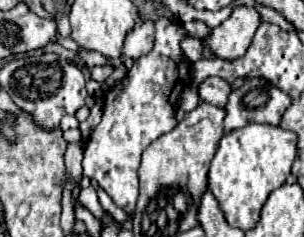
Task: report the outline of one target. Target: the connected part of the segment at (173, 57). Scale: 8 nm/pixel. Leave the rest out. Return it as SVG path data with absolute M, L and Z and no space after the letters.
M172 18L156 22L156 40L150 54L138 58L122 82L116 82L106 92L102 120L94 128L90 140L84 144L84 176L96 180L110 198L128 214L136 208L138 198L138 166L146 146L170 132L176 122L176 104L190 82L190 66L180 50L180 40L186 36L182 24Z

